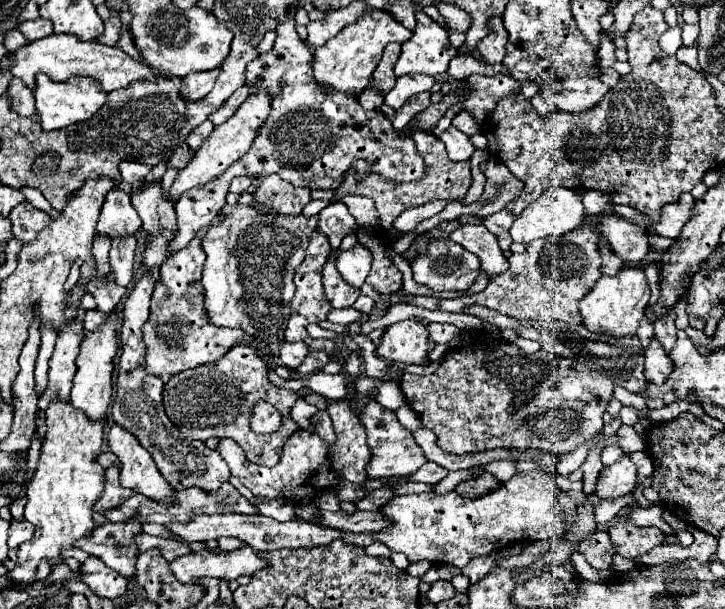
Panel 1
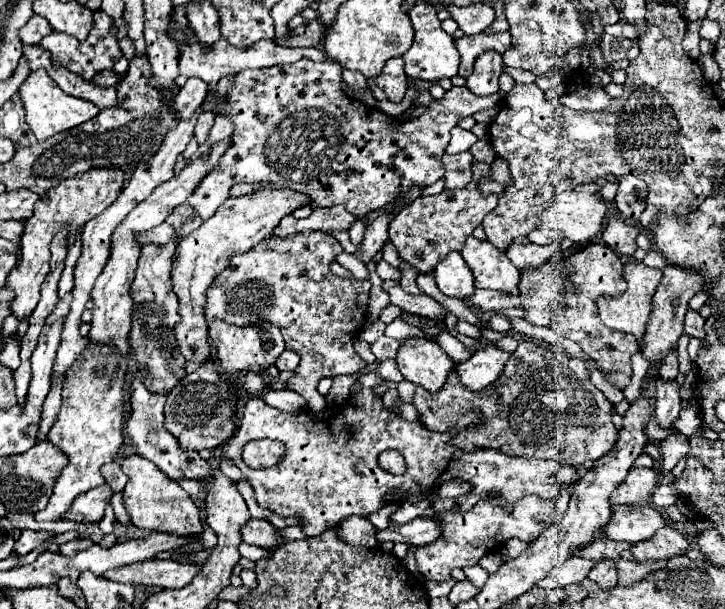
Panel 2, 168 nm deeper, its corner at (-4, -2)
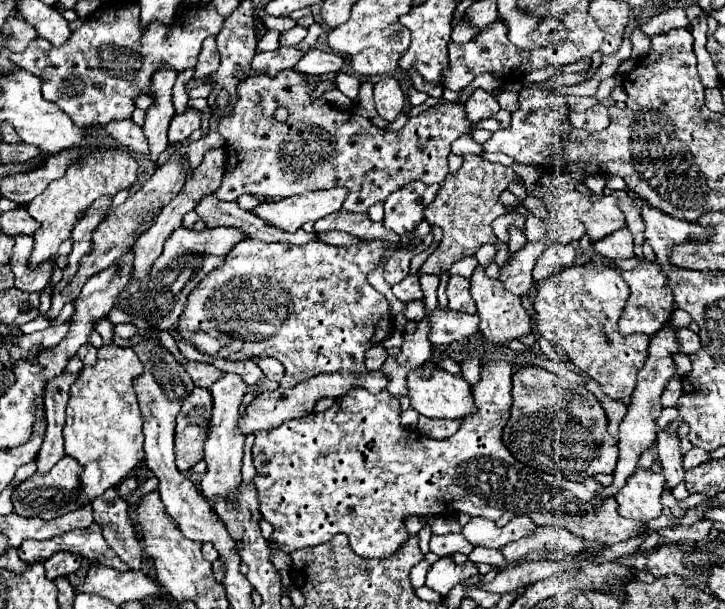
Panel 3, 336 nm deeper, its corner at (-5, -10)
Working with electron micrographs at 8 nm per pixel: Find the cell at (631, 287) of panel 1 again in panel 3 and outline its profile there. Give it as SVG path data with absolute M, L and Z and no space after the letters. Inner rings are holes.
M642 260L634 270L630 272L622 272L624 282L630 288L630 296L626 300L622 318L620 318L620 332L622 334L646 334L652 336L656 334L672 316L672 310L676 308L674 304L674 296L672 290L668 288L668 278L662 272L658 262L650 262L650 260Z

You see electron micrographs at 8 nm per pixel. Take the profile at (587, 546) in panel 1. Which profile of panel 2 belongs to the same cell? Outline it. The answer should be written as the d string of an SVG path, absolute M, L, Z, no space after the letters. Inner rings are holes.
M601 558L597 566L589 572L589 578L603 586L603 590L611 590L617 584L617 570L613 558Z

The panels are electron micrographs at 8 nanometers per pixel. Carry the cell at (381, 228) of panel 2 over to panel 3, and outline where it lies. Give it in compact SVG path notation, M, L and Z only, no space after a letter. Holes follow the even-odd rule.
M414 180L388 196L384 202L384 224L386 228L404 234L412 232L416 224L424 218L424 210L434 202L440 184L426 184Z

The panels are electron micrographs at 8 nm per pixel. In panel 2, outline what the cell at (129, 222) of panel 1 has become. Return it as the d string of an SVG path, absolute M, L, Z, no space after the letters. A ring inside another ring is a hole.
M159 224L157 228L153 228L153 230L149 230L149 232L143 232L143 240L141 242L153 242L153 244L167 244L167 242L171 242L171 240L175 240L177 242L177 238L175 238L175 232L173 232L173 228L169 226L169 224Z

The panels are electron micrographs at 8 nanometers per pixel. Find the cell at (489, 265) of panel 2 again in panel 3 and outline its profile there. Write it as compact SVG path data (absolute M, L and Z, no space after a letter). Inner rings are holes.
M476 268L472 278L472 298L476 302L476 310L478 310L478 316L480 316L480 334L484 338L484 342L488 344L488 348L504 348L510 340L520 340L522 336L530 334L530 318L528 314L524 312L522 304L520 304L520 298L506 292L506 288L502 288L502 282L500 280L490 280L486 278L484 270L482 268Z

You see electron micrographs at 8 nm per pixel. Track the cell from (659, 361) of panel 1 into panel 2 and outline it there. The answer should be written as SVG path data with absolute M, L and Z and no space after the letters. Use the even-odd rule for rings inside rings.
M655 380L655 402L653 402L653 408L655 408L655 420L657 424L661 426L673 426L673 420L679 416L679 382L677 380Z

